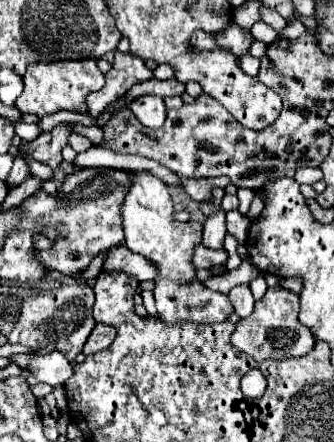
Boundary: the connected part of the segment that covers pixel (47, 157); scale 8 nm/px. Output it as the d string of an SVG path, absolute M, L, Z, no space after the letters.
M60 123L60 125L54 127L52 131L42 133L36 141L32 141L32 143L28 143L28 145L22 143L22 151L24 151L26 155L34 157L36 161L42 161L42 163L46 163L48 167L54 169L54 167L62 161L60 151L62 151L62 147L66 145L68 135L70 135L68 125L66 125L66 123Z

